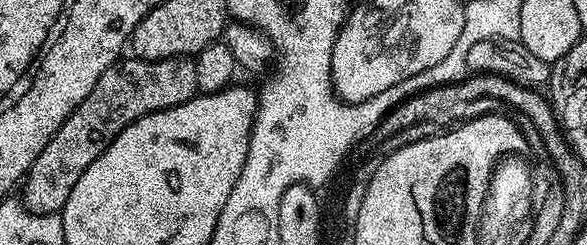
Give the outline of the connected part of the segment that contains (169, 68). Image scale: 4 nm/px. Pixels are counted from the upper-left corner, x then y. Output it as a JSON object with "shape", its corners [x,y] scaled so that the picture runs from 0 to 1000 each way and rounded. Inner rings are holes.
{"shape":[[[215,224],[194,249],[191,273],[164,322],[164,355],[150,371],[150,404],[143,404],[116,486],[109,486],[82,600],[61,633],[61,665],[55,665],[36,759],[37,833],[56,869],[104,873],[136,714],[157,682],[162,649],[187,596],[198,551],[204,551],[204,535],[211,535],[211,518],[245,469],[312,429],[336,392],[334,273],[324,233],[245,249],[239,233]]]}

